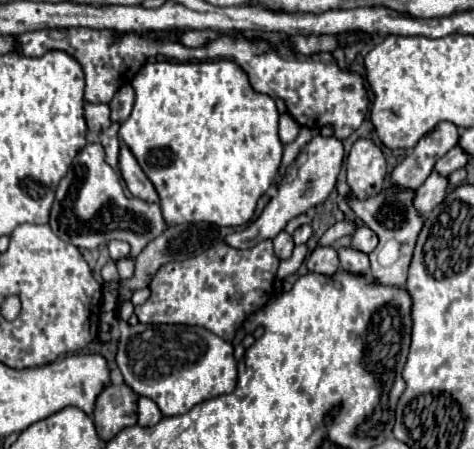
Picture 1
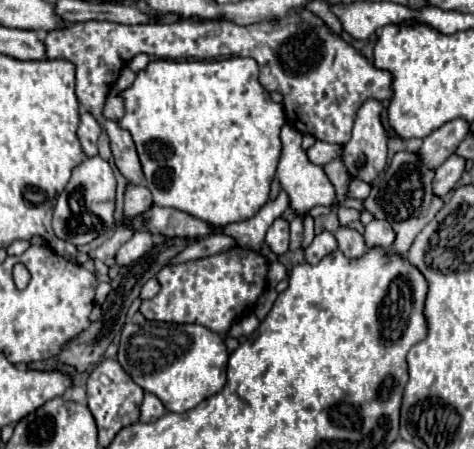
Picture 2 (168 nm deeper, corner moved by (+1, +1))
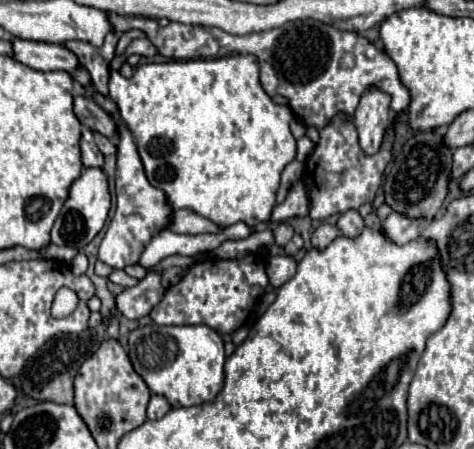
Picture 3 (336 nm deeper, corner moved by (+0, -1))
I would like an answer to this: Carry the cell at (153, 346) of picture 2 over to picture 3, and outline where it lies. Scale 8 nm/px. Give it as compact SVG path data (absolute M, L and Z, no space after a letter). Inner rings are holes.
M147 324L129 332L127 354L135 372L151 392L161 394L173 408L211 402L223 390L225 348L221 336L205 326L157 326Z

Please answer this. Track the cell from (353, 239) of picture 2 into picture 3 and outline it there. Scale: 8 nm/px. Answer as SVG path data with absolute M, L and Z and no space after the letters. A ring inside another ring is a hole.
M351 210L351 212L345 212L345 214L339 218L337 228L341 230L341 234L343 234L345 238L357 238L357 236L363 232L365 224L363 224L363 218L359 216L359 212L357 212L357 210Z

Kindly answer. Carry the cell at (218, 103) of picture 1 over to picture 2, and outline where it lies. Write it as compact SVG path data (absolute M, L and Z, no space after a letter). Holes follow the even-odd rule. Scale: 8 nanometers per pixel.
M226 58L226 60L210 60L210 62L200 62L200 60L190 60L190 62L172 62L172 60L154 60L146 66L146 70L140 70L136 74L136 80L132 82L130 88L122 90L120 96L124 98L124 116L120 120L120 126L126 128L132 134L132 140L136 144L142 172L146 178L146 188L154 196L156 206L168 206L176 208L182 212L188 212L200 220L206 220L214 226L224 226L232 222L242 222L252 218L266 202L270 196L270 184L276 174L276 166L282 154L282 142L280 142L280 128L286 122L283 104L272 102L270 94L260 86L258 82L258 64L252 58Z

